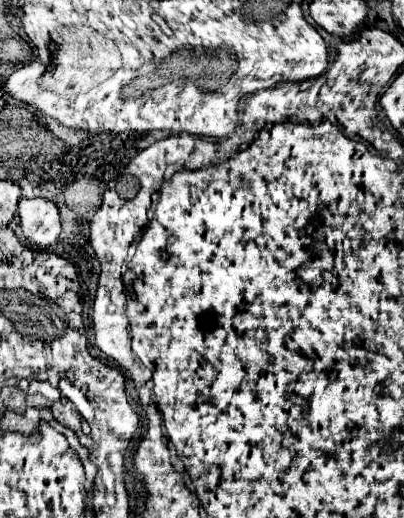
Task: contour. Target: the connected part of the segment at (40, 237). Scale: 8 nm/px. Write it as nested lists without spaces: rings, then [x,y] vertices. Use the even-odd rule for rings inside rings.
[[[21,198],[19,226],[23,236],[37,248],[49,248],[61,232],[57,206],[45,198]]]

